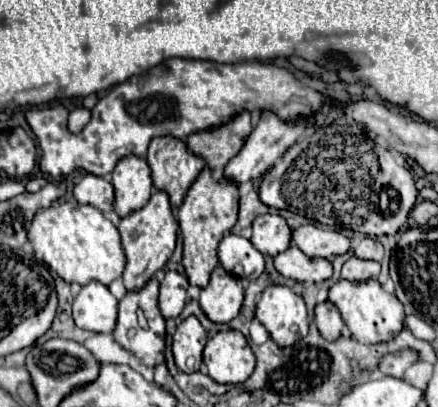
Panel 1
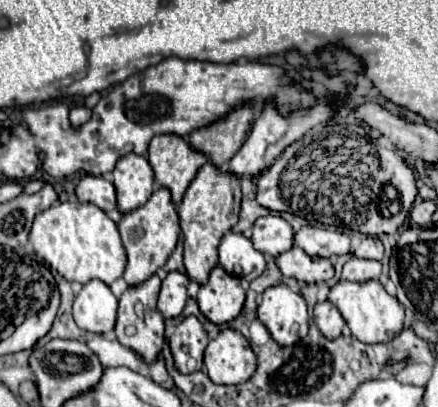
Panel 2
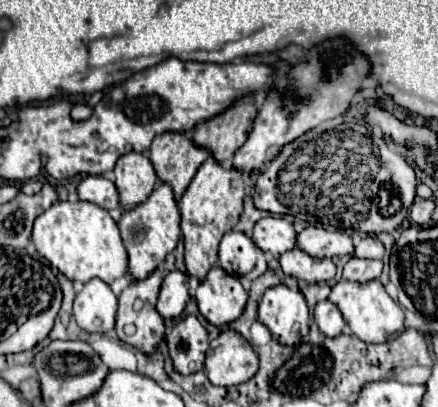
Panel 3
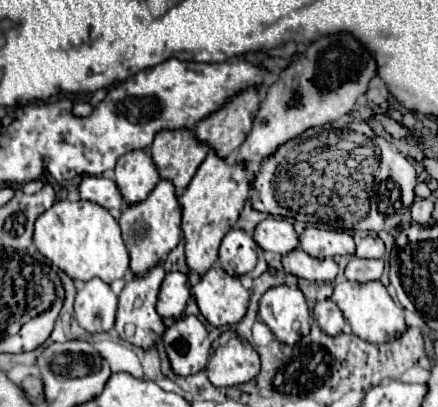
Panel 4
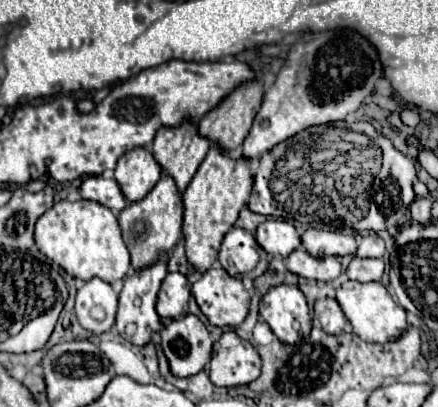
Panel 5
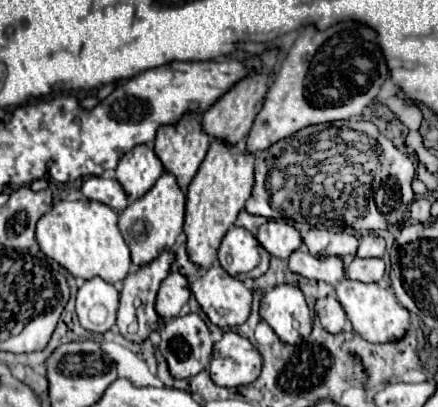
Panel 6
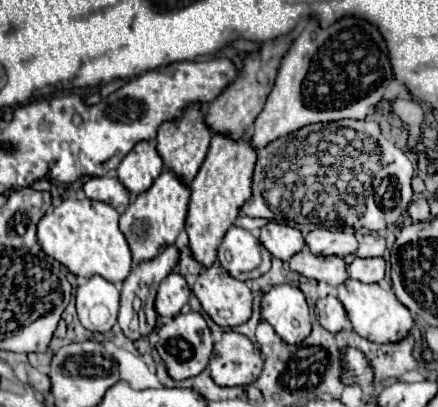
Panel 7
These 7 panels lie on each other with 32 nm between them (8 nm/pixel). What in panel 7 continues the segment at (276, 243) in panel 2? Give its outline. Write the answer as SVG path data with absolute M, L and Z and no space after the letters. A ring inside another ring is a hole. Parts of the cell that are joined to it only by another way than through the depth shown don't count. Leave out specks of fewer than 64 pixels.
M268 222L260 228L260 242L272 256L280 260L290 260L292 254L306 246L300 230L278 222Z

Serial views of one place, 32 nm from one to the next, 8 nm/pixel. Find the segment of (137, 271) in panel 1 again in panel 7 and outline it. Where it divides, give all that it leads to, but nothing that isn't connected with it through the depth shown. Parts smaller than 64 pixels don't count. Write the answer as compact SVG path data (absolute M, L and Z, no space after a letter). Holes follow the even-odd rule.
M164 170L158 180L140 196L136 196L120 216L120 230L132 250L134 262L144 262L156 258L164 248L172 246L178 234L184 230L184 220L188 212L190 188L180 182L172 170Z

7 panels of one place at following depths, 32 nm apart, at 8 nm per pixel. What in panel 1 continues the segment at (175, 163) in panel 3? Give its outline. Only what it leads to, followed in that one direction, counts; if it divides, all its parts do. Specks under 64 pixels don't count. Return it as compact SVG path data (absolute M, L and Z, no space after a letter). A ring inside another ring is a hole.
M172 136L154 138L148 146L146 162L152 170L152 184L170 198L172 210L176 210L204 168L204 160L188 152L186 144Z

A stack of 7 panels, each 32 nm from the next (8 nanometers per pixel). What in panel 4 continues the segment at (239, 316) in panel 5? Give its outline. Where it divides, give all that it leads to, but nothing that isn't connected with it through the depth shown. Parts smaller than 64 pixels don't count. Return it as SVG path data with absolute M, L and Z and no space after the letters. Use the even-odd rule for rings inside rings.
M216 264L194 286L194 298L202 316L212 326L228 326L240 322L246 314L250 292L236 276L226 274Z

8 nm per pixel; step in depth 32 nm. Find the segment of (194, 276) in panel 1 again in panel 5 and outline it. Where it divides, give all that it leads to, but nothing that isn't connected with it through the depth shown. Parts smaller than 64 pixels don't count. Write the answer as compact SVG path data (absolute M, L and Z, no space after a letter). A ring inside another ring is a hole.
M212 144L196 176L182 194L184 206L182 232L186 240L186 258L194 270L206 272L216 262L220 242L224 234L234 226L240 210L248 202L250 192L252 192L250 162L244 158L230 158L218 146Z

